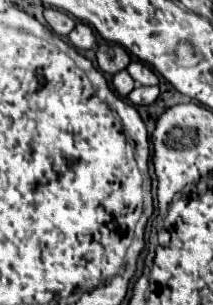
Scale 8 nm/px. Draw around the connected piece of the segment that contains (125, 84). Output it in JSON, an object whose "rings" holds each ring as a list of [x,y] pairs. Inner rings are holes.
{"rings":[[[123,69],[123,71],[119,71],[119,73],[115,73],[115,75],[113,75],[113,87],[117,89],[117,93],[119,93],[119,95],[127,97],[127,95],[133,91],[135,81],[133,81],[133,79],[131,79],[131,75]]]}

